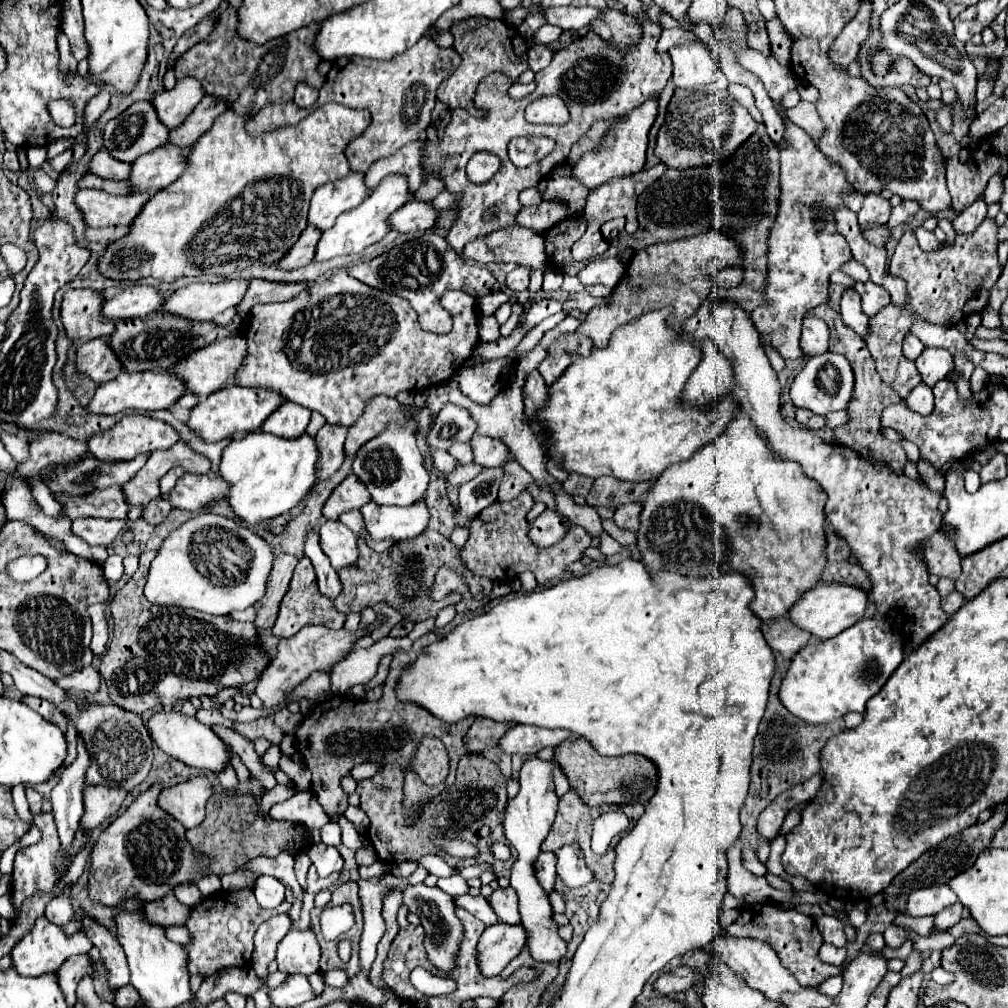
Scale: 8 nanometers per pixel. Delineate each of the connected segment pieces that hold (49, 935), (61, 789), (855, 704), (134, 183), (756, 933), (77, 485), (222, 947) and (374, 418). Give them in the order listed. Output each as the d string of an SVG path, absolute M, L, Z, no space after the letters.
M42 915L36 920L32 930L24 938L18 940L18 944L12 948L10 956L12 956L12 966L20 976L42 976L48 972L56 972L66 958L70 958L74 954L86 954L90 948L92 948L92 944L86 938L86 934L76 932L74 936L66 936L60 926L48 922L46 916Z
M76 738L76 740L78 740L78 756L62 772L62 778L50 796L60 842L64 848L70 846L70 840L74 838L74 832L78 828L76 818L80 820L80 816L82 816L82 808L84 808L82 790L86 786L86 770L90 766L90 754L86 752L84 742L80 738Z
M876 616L856 622L830 640L804 646L782 678L778 690L782 706L808 724L824 724L846 712L864 712L866 702L876 694L876 684L886 684L904 660L904 640L897 631L892 620Z
M158 148L156 152L140 156L130 166L130 192L154 194L160 188L170 186L186 168L186 158L178 148Z
M774 902L748 906L742 912L742 916L728 928L728 934L768 942L778 952L778 956L782 960L782 966L786 966L802 986L820 986L826 978L842 974L842 968L826 964L826 962L820 960L818 952L820 952L820 946L824 944L824 940L822 940L822 934L818 932L818 928L816 928L816 922L810 916L804 916L794 908L792 910L786 910L786 908L782 910Z
M148 452L136 456L136 460L130 460L126 464L102 464L100 460L86 458L78 462L78 468L72 468L70 472L54 472L58 466L48 466L42 470L42 480L48 484L48 488L54 492L70 492L70 494L82 494L92 492L94 488L106 488L106 486L122 486L130 476L134 476L148 460Z
M242 890L242 892L218 892L214 896L208 896L204 902L200 902L196 908L192 908L190 920L186 922L190 934L192 934L192 944L186 948L188 950L188 970L190 976L202 976L208 978L222 968L242 968L250 964L252 952L254 952L254 934L256 928L276 916L276 914L286 914L290 910L290 902L282 902L274 910L264 910L258 906L254 892Z
M388 396L370 398L364 406L362 416L348 428L344 454L354 456L362 444L366 444L378 432L382 432L382 426L394 420L402 420L406 412L414 412L414 408L402 406L396 398L388 398Z

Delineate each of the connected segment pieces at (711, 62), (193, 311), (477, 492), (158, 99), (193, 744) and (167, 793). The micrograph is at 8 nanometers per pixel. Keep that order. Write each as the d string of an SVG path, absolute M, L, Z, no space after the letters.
M696 40L696 42L674 46L668 50L668 54L674 64L672 80L678 88L698 90L704 88L708 82L712 82L718 66L716 60L712 58L708 44Z
M222 280L218 284L190 284L168 294L162 310L192 322L210 322L216 314L236 306L248 288L246 280Z
M504 466L484 468L476 478L460 486L460 508L454 516L458 526L468 526L470 518L474 518L486 506L496 502L502 478L504 478Z
M178 80L174 90L164 90L154 96L152 106L166 128L174 128L174 124L182 124L182 120L194 110L198 100L202 98L202 88L198 88L198 80Z
M154 712L146 720L146 728L156 742L156 746L168 756L184 762L186 766L210 772L222 772L222 768L230 762L230 754L222 740L212 732L212 728L198 722L194 716L182 712Z
M206 776L162 788L158 806L174 816L184 828L196 828L204 820L206 802L212 796L212 784Z

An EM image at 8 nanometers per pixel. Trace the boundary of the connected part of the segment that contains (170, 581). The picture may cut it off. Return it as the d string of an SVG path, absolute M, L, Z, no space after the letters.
M200 514L170 532L152 560L144 596L156 606L180 606L206 614L228 614L254 606L272 568L268 544L236 520Z

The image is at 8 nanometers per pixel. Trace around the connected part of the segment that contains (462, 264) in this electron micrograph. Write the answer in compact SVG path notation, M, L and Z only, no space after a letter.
M434 232L424 234L418 240L410 240L402 246L396 246L370 262L360 262L358 266L354 264L348 268L348 274L370 288L378 288L382 292L406 298L418 312L420 324L426 330L440 334L446 334L452 328L450 314L438 304L438 296L442 296L442 292L462 290L474 298L480 298L500 290L496 286L498 282L490 276L490 272L484 266L474 266L466 262L454 248L450 248L450 244L442 236Z

